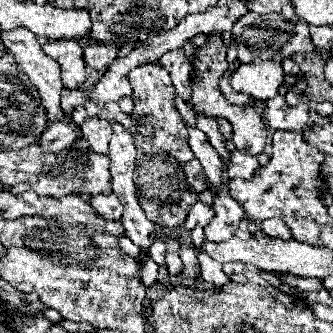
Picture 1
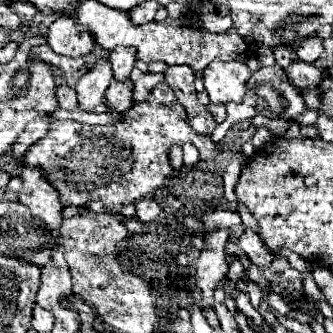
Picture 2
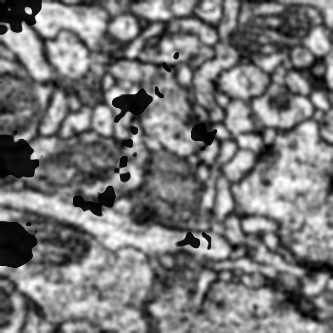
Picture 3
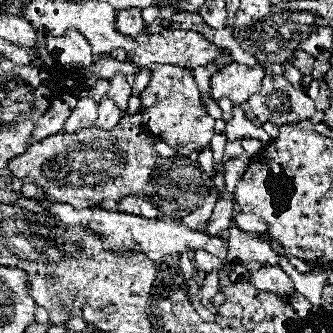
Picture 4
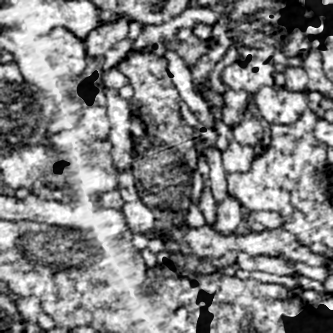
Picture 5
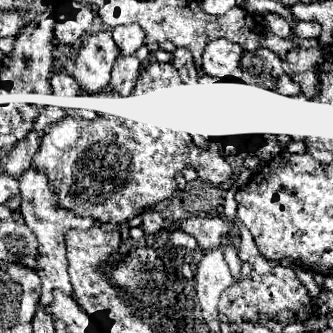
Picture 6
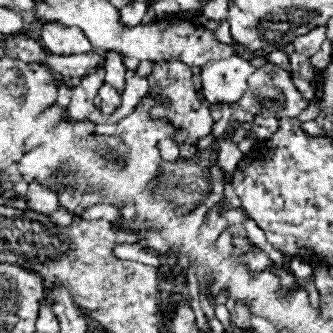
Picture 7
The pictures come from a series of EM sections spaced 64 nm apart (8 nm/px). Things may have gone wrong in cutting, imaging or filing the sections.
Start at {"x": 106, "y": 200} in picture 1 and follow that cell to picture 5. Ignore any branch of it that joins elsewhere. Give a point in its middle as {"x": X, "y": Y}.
{"x": 113, "y": 200}

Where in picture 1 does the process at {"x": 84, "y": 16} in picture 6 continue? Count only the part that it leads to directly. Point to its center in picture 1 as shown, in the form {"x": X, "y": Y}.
{"x": 69, "y": 54}

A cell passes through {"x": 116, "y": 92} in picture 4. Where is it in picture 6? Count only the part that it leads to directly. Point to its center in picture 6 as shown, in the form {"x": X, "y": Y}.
{"x": 130, "y": 39}

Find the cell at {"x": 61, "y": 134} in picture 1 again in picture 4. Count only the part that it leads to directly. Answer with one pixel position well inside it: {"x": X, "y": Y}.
{"x": 86, "y": 113}

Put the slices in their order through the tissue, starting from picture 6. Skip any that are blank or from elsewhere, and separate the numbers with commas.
6, 2, 7, 4, 3, 5, 1

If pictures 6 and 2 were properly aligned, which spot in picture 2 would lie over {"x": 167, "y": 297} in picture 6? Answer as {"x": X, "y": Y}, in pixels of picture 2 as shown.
{"x": 167, "y": 278}

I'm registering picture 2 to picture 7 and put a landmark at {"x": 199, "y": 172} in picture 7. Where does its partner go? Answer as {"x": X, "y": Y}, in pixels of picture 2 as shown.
{"x": 203, "y": 175}

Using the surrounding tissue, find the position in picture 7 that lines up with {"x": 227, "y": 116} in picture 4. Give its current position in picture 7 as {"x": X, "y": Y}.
{"x": 223, "y": 113}

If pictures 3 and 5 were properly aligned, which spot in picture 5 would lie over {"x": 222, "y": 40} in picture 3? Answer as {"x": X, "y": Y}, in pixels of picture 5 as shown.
{"x": 220, "y": 33}

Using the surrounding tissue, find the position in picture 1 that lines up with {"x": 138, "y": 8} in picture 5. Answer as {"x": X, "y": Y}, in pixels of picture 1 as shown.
{"x": 140, "y": 15}

